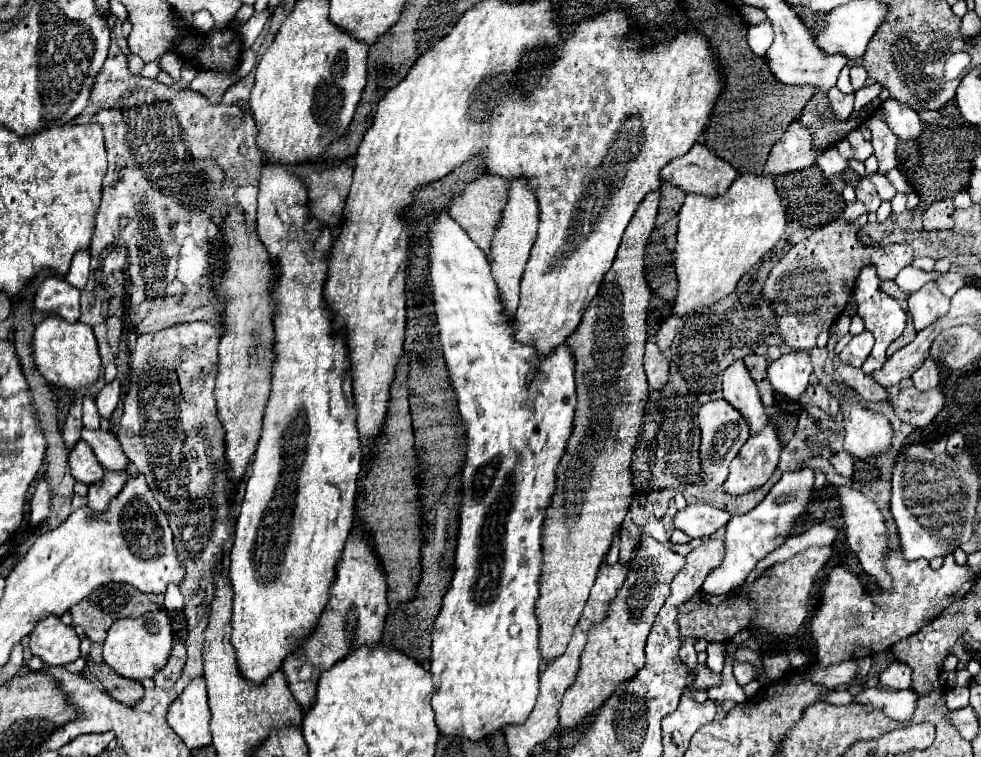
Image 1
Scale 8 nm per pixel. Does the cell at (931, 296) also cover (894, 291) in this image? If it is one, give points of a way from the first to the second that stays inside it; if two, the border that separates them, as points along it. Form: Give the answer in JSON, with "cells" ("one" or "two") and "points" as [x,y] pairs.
{"cells":"two","points":[[906,310],[909,293]]}

